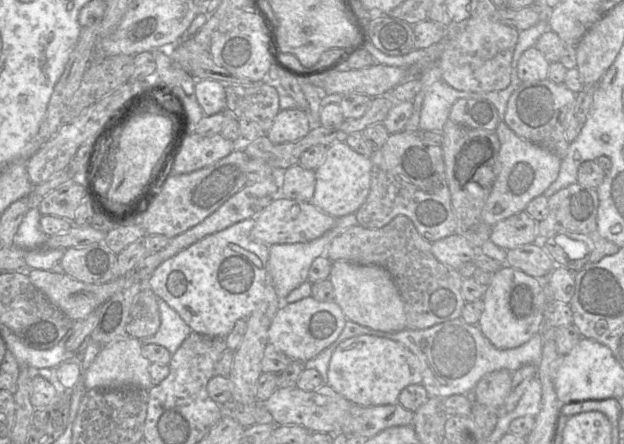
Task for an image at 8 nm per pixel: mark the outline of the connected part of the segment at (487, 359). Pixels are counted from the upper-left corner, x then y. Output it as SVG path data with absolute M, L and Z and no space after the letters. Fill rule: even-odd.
M462 318L439 323L427 329L404 329L398 332L383 332L361 326L347 320L338 338L314 359L310 366L321 375L323 384L327 383L327 371L331 356L337 346L352 337L359 335L386 337L403 344L417 356L421 364L422 382L429 397L445 398L455 394L472 392L477 382L486 374L506 369L514 372L524 365L538 367L542 358L542 334L534 334L525 344L513 349L497 349L482 334L477 325L467 324Z

